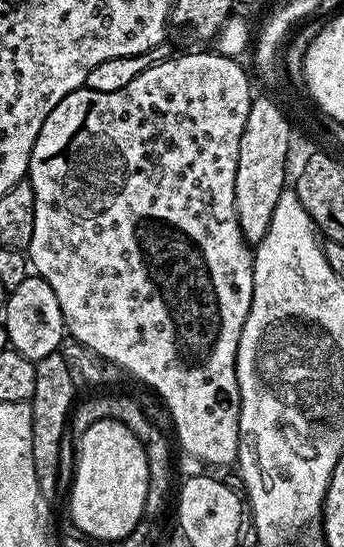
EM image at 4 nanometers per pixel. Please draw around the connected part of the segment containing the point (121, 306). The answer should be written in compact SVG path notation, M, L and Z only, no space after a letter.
M216 50L189 51L186 56L174 55L143 70L143 74L127 82L123 90L96 92L79 87L47 114L47 122L43 122L39 138L35 138L27 173L31 190L35 190L35 234L31 234L27 255L32 271L45 280L47 286L55 290L55 298L59 298L66 333L116 364L122 373L130 372L135 379L142 380L165 403L177 440L187 455L205 464L232 465L239 446L239 334L243 334L243 322L247 322L253 293L253 252L245 242L235 214L235 166L239 166L239 138L243 138L243 126L247 126L251 76L232 56L220 56Z

